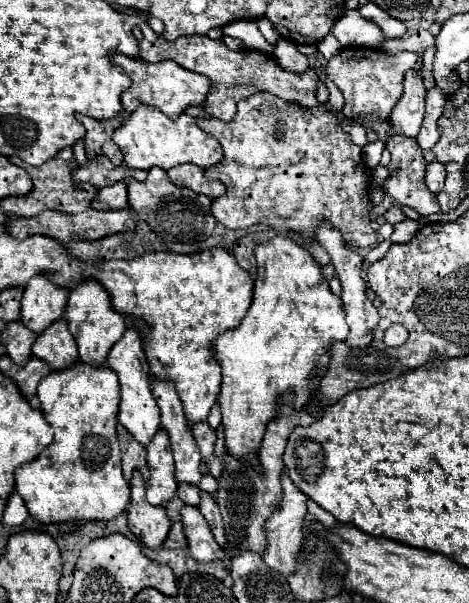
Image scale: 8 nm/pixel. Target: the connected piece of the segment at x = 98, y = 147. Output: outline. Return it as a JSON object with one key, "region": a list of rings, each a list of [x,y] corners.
{"region":[[[82,114],[76,116],[78,122],[86,128],[86,136],[84,136],[84,144],[86,144],[86,156],[92,160],[94,156],[106,156],[112,160],[114,166],[122,166],[122,152],[120,148],[112,142],[112,134],[118,126],[122,126],[124,118],[116,116],[114,120],[94,120],[94,118],[86,118]]]}

